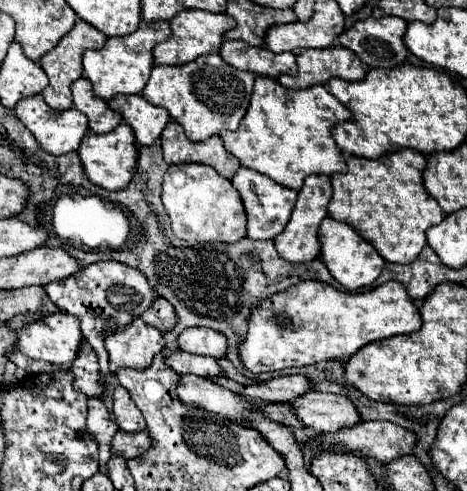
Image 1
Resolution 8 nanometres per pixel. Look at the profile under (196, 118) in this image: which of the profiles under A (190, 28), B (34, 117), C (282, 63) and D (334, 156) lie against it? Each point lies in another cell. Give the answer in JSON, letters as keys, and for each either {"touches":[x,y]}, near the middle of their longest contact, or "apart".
{"A":{"touches":[186,62]},"B":"apart","C":{"touches":[235,67]},"D":{"touches":[245,111]}}

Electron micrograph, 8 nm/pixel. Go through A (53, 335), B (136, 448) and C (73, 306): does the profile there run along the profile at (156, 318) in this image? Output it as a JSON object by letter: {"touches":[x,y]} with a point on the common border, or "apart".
{"A":"apart","B":"apart","C":{"touches":[148,306]}}

